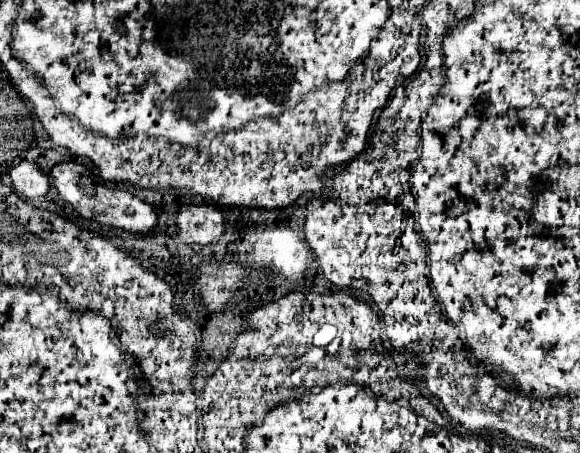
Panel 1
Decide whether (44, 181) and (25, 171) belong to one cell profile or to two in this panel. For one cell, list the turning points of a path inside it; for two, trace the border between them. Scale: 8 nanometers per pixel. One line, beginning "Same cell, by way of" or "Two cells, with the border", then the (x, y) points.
Same cell, by way of (34, 177)

